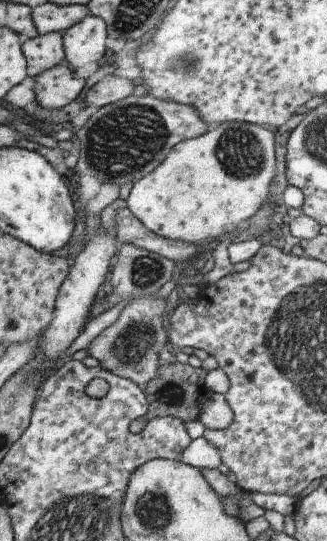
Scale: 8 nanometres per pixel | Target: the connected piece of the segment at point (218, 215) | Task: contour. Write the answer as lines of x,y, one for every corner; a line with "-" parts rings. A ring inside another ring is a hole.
227,122
215,126
197,139
181,142
171,150
163,165
132,186
127,206
147,229
173,241
197,245
231,235
232,231
237,232
251,217
255,217
263,203
271,197
278,172
275,165
275,135
276,132
261,125

